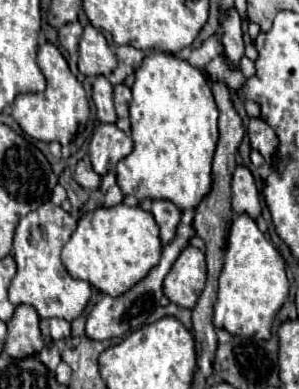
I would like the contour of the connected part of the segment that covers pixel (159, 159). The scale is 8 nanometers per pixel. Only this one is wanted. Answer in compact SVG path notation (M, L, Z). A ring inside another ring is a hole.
M152 52L144 58L136 70L130 102L130 122L134 150L118 164L116 176L118 186L128 196L136 196L140 202L150 200L172 200L180 210L192 210L210 192L212 186L212 158L218 142L218 108L200 68L190 66L186 60L176 58L168 52Z

